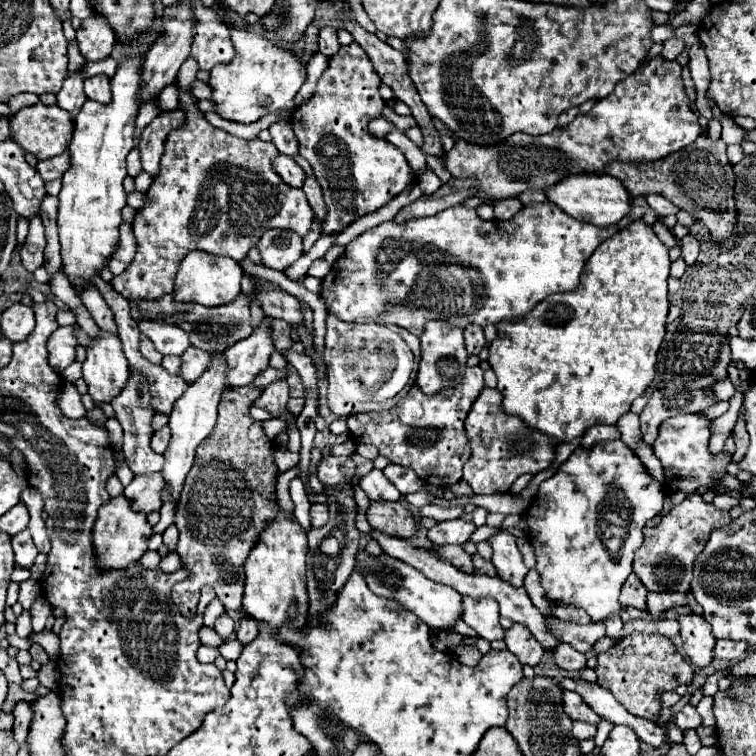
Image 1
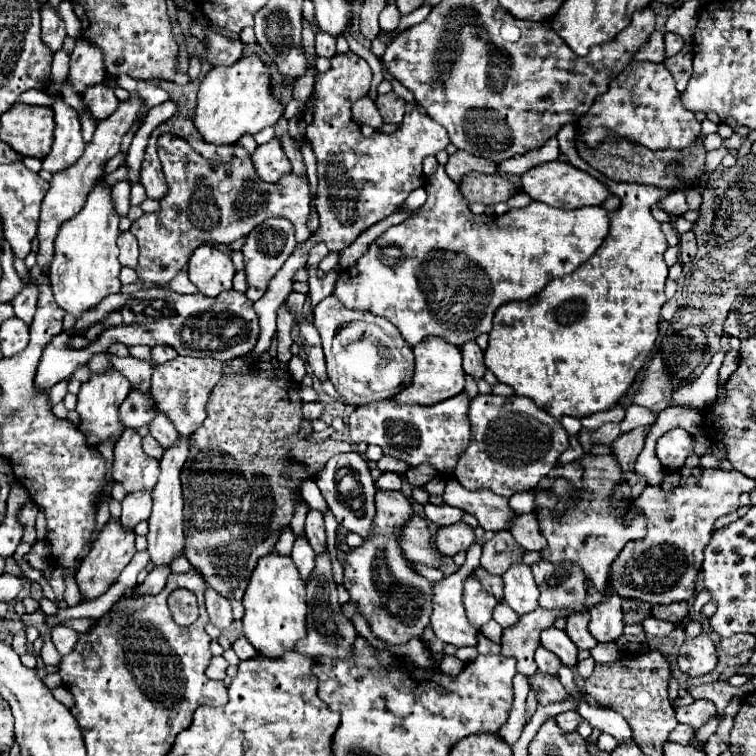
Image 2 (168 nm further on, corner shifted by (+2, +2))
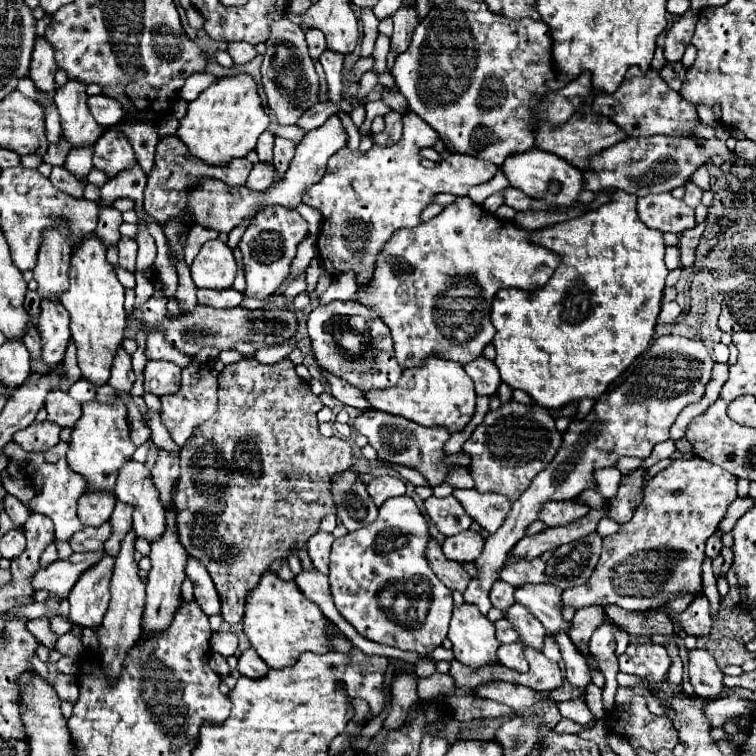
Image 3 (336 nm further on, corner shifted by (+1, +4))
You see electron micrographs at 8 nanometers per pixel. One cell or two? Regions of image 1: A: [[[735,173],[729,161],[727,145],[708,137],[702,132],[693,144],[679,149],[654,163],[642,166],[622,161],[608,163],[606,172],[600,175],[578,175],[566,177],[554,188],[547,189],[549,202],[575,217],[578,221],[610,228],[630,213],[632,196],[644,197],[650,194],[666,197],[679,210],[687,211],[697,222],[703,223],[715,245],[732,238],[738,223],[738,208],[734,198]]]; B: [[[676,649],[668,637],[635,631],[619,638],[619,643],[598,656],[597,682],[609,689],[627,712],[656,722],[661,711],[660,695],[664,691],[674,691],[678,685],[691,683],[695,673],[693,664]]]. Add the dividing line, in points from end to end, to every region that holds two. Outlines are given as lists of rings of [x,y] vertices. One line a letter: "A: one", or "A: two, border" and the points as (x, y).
A: two, border (604, 172), (617, 178), (631, 196)
B: one

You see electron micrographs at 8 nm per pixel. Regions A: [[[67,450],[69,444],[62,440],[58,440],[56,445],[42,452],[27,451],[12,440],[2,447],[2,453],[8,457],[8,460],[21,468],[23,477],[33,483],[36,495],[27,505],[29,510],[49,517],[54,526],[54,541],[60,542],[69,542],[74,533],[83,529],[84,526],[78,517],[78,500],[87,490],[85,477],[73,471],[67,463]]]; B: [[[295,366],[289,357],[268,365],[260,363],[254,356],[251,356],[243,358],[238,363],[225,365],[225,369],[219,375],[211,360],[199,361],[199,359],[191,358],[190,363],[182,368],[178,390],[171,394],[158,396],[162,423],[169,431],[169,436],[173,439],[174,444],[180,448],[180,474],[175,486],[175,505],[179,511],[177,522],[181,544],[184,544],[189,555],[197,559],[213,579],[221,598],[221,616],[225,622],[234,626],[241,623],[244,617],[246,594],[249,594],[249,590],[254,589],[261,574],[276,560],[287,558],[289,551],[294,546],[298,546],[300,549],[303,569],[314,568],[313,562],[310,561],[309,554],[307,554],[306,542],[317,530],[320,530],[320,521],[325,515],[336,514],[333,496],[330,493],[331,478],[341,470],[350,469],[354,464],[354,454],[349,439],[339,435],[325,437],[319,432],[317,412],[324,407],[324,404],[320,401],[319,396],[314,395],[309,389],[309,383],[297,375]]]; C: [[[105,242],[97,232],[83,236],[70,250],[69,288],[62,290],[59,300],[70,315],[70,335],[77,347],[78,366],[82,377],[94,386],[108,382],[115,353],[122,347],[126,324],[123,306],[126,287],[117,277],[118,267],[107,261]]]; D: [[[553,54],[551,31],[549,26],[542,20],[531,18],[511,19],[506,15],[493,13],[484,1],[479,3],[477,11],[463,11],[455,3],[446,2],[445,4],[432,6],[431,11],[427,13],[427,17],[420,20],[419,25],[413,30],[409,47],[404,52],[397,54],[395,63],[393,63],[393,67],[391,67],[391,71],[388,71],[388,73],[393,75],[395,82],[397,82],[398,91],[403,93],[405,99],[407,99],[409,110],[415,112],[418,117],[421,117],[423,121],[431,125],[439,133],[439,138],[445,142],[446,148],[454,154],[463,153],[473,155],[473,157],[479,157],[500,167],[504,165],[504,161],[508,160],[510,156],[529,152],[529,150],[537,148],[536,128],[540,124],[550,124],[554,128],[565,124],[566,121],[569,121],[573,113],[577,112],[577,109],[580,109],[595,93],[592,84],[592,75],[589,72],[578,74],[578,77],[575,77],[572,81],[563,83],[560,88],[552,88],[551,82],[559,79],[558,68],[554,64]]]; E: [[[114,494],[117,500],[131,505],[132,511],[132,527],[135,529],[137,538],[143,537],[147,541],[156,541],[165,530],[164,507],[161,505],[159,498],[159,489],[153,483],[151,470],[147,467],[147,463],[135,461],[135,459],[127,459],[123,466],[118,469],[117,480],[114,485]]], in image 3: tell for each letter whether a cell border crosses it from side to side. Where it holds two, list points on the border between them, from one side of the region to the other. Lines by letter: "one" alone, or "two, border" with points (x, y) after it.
A: one
B: two, border (220, 375), (217, 388), (216, 410), (192, 433), (180, 448)
C: one
D: one
E: one

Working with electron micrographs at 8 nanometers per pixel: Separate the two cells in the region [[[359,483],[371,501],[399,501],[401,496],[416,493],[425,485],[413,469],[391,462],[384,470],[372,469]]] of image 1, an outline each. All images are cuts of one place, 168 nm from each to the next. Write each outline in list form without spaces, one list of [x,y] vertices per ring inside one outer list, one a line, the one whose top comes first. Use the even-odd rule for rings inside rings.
[[[390,462],[387,467],[384,467],[383,473],[387,480],[395,485],[395,488],[398,489],[401,496],[416,493],[425,485],[413,469],[395,463]]]
[[[374,468],[359,479],[360,487],[371,501],[399,501],[401,493],[385,477],[383,470]]]

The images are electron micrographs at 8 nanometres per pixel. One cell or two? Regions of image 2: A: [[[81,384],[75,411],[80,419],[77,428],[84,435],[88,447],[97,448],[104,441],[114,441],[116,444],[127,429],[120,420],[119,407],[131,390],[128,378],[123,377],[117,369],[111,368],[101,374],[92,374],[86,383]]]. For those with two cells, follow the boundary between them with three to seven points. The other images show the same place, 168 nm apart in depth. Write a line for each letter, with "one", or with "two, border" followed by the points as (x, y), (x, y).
A: one

